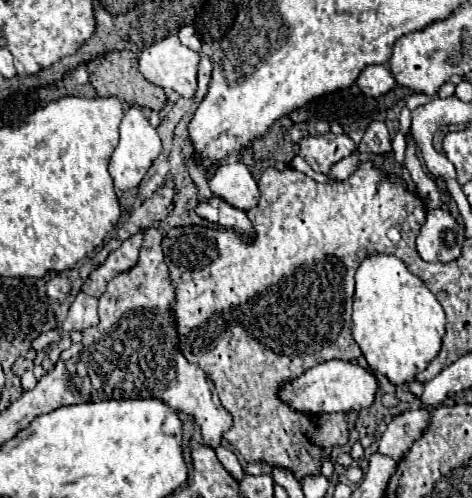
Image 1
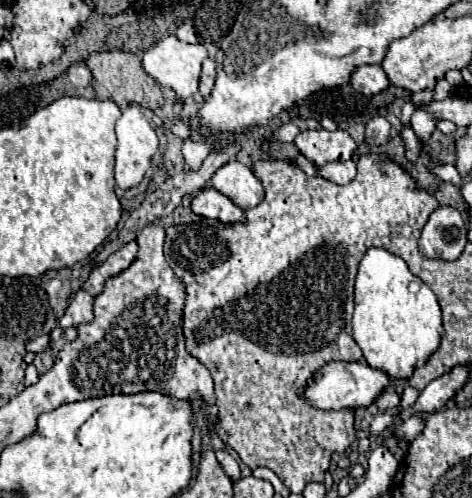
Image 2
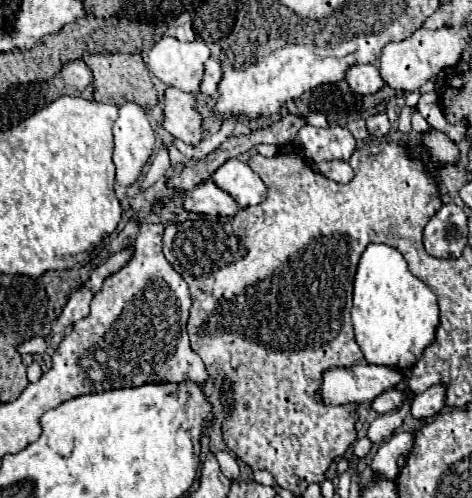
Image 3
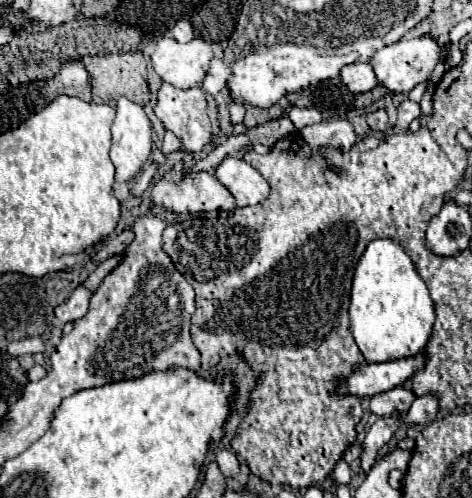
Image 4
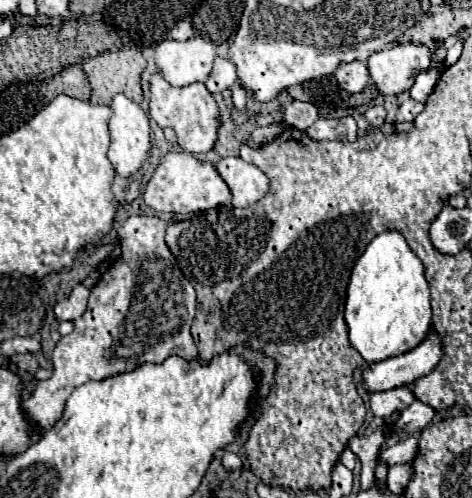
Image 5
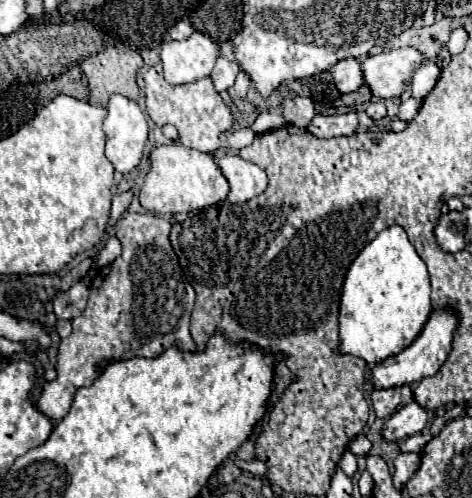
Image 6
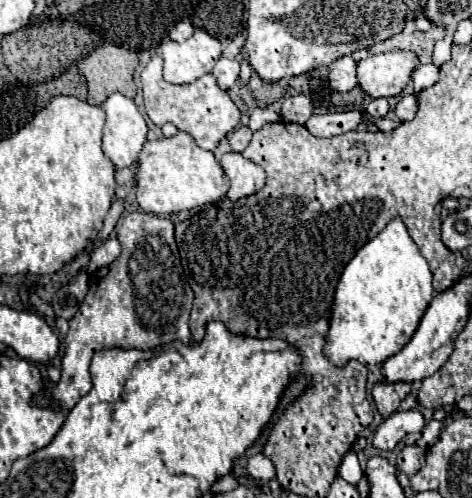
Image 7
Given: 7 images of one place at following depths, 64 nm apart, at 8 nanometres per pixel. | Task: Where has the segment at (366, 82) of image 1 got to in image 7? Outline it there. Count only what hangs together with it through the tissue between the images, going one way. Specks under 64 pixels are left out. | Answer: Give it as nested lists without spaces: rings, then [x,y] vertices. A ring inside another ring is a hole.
[[[342,56],[330,64],[330,74],[328,74],[330,88],[334,92],[348,92],[352,90],[356,82],[356,62],[350,56]]]

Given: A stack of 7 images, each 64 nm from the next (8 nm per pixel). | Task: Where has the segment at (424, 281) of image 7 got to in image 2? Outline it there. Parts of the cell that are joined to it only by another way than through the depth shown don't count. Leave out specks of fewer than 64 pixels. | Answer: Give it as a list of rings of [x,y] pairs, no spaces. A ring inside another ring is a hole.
[[[368,248],[364,258],[360,260],[358,276],[356,276],[356,290],[354,290],[354,340],[362,348],[366,362],[372,368],[384,370],[392,378],[410,378],[414,368],[422,366],[424,360],[438,348],[440,344],[440,332],[442,332],[442,320],[440,320],[440,306],[436,300],[436,294],[418,278],[414,276],[406,262],[388,252],[386,248]]]

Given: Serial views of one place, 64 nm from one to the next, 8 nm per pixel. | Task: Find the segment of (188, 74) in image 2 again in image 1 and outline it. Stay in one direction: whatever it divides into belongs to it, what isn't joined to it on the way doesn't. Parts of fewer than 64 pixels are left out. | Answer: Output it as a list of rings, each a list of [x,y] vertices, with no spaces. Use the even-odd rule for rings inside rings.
[[[172,34],[142,50],[138,62],[146,80],[160,88],[172,88],[182,98],[192,98],[200,58],[200,52],[190,50]]]

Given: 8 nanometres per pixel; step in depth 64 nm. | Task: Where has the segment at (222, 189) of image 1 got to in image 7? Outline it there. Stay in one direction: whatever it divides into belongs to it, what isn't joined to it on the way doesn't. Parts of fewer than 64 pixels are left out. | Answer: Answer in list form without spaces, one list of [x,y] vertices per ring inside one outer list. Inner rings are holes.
[[[228,152],[220,158],[220,166],[224,168],[226,176],[230,178],[230,190],[228,198],[238,200],[250,194],[256,194],[264,188],[266,172],[254,164],[252,160],[246,160],[238,152]]]

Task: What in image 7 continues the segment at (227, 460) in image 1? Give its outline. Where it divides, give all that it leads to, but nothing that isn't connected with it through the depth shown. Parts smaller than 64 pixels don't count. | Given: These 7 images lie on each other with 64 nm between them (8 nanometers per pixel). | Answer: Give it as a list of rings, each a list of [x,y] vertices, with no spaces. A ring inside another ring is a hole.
[[[266,454],[252,456],[250,462],[248,462],[248,472],[250,472],[252,478],[262,480],[262,482],[276,478],[276,466],[274,466],[274,462]]]

